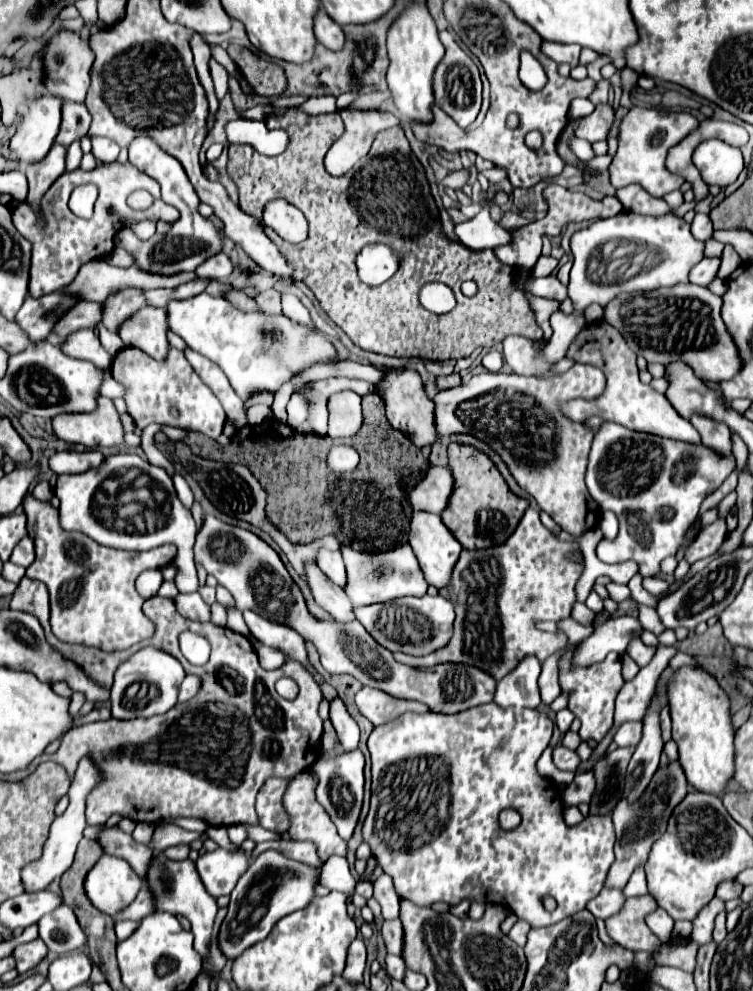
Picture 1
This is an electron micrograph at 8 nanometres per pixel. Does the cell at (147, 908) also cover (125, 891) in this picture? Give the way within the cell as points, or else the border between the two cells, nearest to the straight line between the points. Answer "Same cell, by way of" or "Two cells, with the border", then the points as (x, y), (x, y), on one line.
Two cells, with the border (113, 916), (116, 916), (136, 899), (144, 883)

